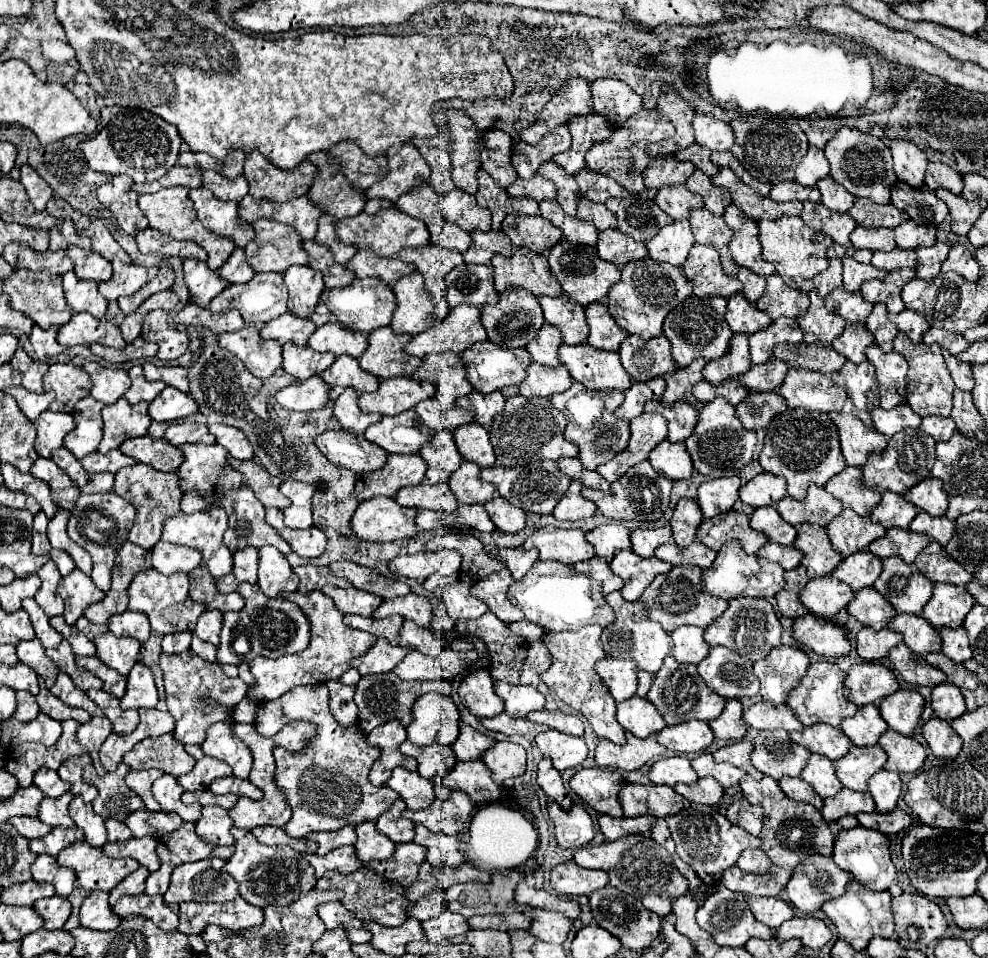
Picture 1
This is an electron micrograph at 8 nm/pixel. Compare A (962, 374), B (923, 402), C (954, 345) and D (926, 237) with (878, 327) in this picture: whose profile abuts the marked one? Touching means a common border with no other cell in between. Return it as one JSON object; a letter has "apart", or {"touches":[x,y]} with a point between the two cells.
{"A":"apart","B":{"touches":[893,340]},"C":"apart","D":"apart"}

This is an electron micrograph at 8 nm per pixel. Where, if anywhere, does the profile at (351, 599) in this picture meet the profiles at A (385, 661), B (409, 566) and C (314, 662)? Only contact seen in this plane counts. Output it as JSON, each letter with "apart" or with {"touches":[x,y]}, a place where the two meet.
{"A":"apart","B":"apart","C":{"touches":[332,600]}}

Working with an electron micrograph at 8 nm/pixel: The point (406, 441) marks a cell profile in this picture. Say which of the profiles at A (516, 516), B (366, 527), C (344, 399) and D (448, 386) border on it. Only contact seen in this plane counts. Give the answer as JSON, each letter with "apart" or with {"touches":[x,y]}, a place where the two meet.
{"A":"apart","B":"apart","C":{"touches":[372,424]},"D":"apart"}

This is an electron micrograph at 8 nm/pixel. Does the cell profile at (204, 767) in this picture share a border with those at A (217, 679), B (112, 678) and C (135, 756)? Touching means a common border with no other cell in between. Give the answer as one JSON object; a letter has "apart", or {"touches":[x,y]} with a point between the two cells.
{"A":{"touches":[192,745]},"B":"apart","C":{"touches":[193,764]}}

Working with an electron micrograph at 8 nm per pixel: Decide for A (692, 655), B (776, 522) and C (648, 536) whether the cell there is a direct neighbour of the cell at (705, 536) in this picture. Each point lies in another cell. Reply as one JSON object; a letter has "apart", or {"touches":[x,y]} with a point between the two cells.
{"A":"apart","B":{"touches":[757,531]},"C":"apart"}

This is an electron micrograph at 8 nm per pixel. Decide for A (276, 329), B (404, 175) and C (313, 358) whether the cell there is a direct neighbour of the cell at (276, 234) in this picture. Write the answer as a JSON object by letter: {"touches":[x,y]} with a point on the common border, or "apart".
{"A":"apart","B":"apart","C":"apart"}

